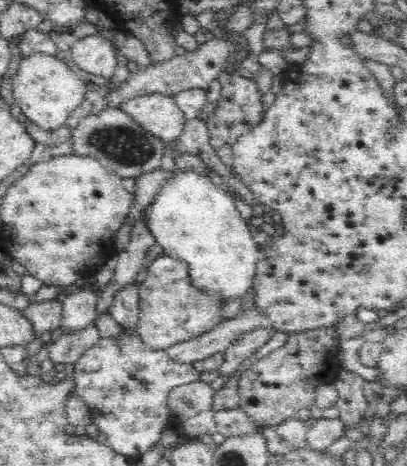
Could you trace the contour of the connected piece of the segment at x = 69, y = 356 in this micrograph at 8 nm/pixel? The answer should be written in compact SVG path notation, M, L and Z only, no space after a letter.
M93 323L84 326L78 332L62 334L56 341L48 345L49 357L54 362L63 362L64 364L75 364L78 359L82 358L88 349L92 349L102 335L98 327Z

